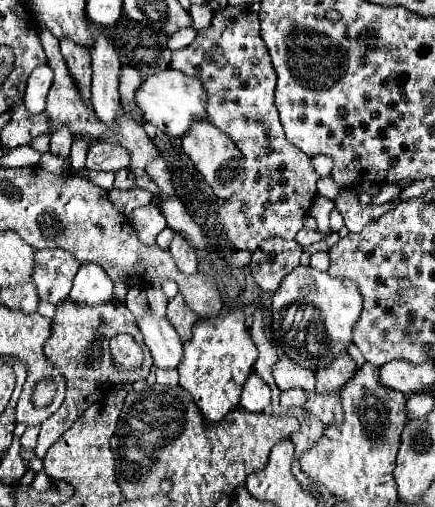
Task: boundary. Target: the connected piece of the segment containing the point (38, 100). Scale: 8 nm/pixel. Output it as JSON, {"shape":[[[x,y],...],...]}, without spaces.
{"shape":[[[48,64],[38,66],[30,78],[28,78],[28,86],[26,86],[26,96],[24,96],[24,104],[28,108],[30,114],[40,114],[46,108],[46,96],[48,90],[52,86],[52,70]]]}

